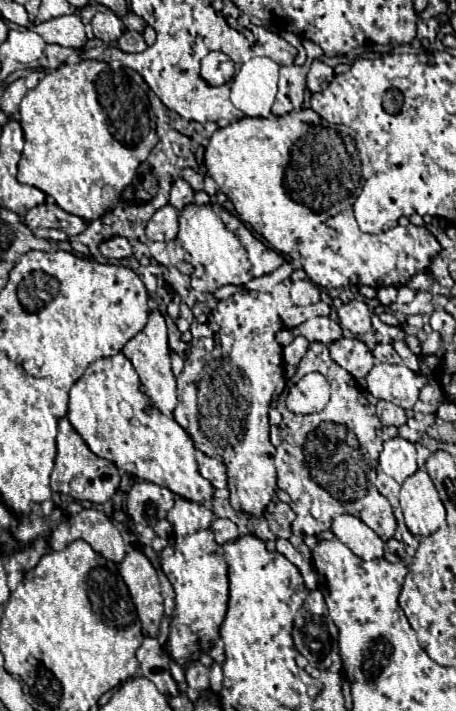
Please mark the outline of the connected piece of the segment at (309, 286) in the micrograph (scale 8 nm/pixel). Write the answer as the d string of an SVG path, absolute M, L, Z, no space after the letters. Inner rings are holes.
M298 280L298 282L292 282L290 298L296 306L308 306L308 304L318 302L318 292L316 292L316 286L312 282Z

